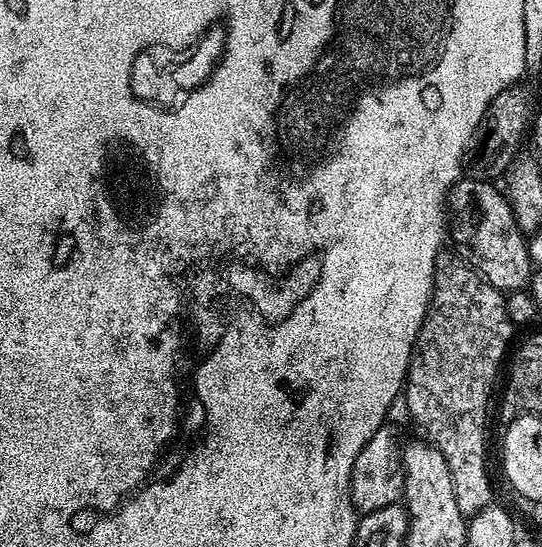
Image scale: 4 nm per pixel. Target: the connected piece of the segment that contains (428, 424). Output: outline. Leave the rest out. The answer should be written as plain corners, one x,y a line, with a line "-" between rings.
453,254
439,255
434,266
434,292
406,371
404,400
415,425
426,434
423,435
425,442
432,444
444,461
448,461
456,505
460,505
462,515
469,517
491,506
493,500
490,499
494,495
490,488
490,471
486,468
486,406
490,403
490,390
494,387
498,366
516,328
506,312
506,295
488,285
488,281
476,274
461,254

